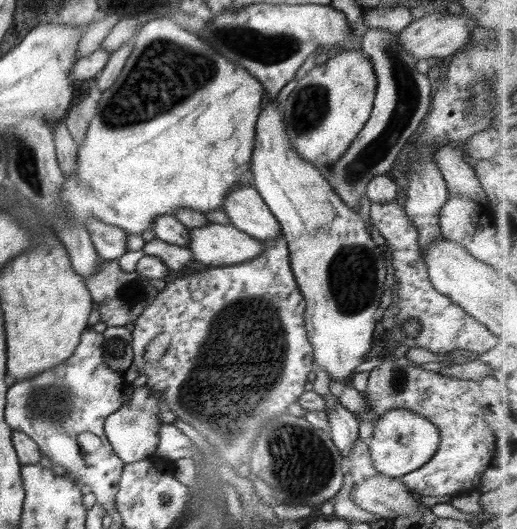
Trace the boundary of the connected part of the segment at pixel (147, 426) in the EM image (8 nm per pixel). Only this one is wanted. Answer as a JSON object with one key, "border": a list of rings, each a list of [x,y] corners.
{"border":[[[146,385],[132,387],[132,396],[128,403],[122,404],[118,410],[106,417],[104,431],[113,447],[113,453],[124,463],[135,463],[156,453],[158,431],[160,431],[160,412],[165,409],[161,399],[154,396],[153,388]]]}

